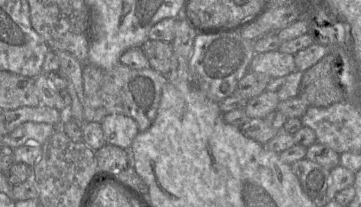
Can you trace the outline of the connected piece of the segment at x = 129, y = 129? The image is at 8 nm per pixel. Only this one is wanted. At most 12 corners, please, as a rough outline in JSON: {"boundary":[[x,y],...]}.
{"boundary":[[124,114],[101,123],[106,143],[126,149],[140,132]]}

